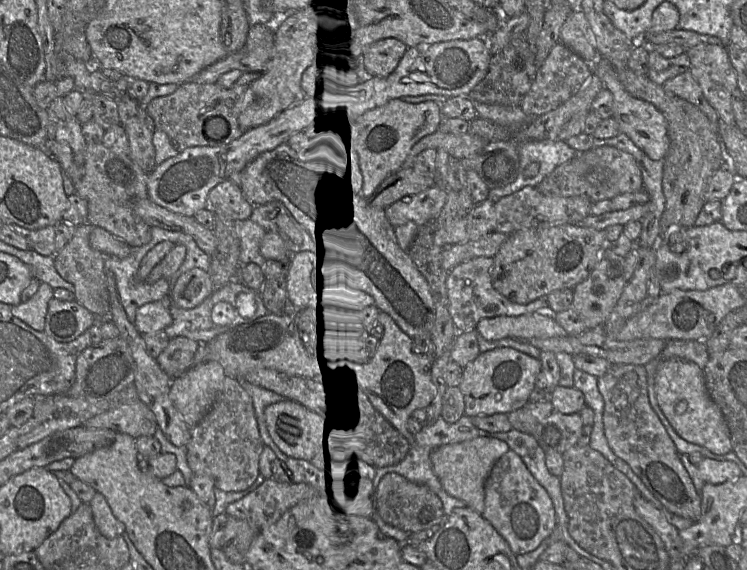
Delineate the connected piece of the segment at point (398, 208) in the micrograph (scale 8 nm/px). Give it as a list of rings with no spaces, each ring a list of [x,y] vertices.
[[[433,185],[425,190],[404,196],[384,208],[393,227],[415,222],[418,226],[438,216],[446,200],[446,190]]]

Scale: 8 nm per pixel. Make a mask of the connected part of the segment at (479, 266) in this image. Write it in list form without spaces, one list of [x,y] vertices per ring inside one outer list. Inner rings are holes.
[[[477,257],[462,262],[451,269],[446,277],[445,285],[448,297],[448,311],[458,332],[469,332],[476,328],[482,318],[500,315],[519,316],[544,310],[552,314],[545,298],[538,298],[527,304],[518,304],[500,294],[491,284],[490,269],[493,265],[491,257]]]

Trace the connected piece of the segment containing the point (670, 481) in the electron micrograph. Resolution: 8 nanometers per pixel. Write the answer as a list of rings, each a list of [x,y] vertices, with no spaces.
[[[612,364],[607,372],[598,378],[597,386],[604,399],[604,434],[614,454],[631,467],[646,488],[666,510],[697,522],[702,515],[701,497],[681,462],[680,453],[674,442],[650,405],[645,366],[637,364]]]

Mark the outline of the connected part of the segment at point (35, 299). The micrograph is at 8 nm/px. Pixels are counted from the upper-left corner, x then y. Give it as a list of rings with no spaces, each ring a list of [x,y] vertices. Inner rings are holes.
[[[40,283],[38,291],[26,302],[12,306],[12,314],[37,331],[44,331],[48,305],[53,299],[54,289],[47,283]]]

